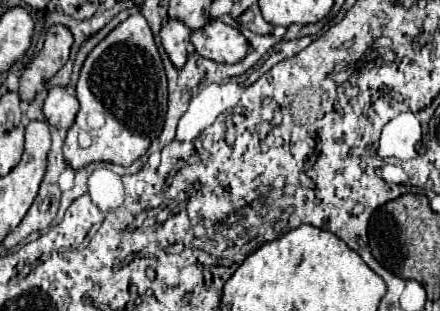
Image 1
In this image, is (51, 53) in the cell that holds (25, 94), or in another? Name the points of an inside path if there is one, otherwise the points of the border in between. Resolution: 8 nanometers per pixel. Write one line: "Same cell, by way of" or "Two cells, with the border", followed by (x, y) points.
Same cell, by way of (34, 70)

